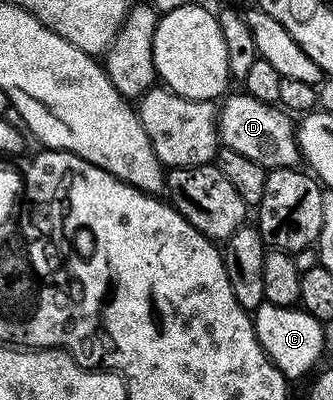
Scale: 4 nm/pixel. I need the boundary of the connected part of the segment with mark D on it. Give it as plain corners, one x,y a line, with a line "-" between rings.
245,92
228,93
222,99
219,111
219,140
226,149
241,152
268,170
280,170
286,166
295,168
300,165
299,139
297,126
292,115
278,105
261,100
253,100

